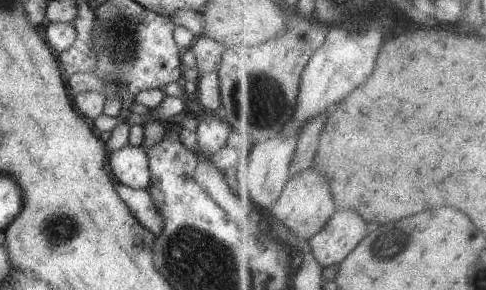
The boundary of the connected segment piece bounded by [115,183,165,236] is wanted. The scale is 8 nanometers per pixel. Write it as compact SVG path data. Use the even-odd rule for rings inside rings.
M116 184L116 193L120 196L120 199L124 204L130 208L134 218L146 228L150 230L152 234L158 236L165 228L164 220L160 216L160 212L156 211L154 202L148 194L147 190L140 190L130 188L122 184Z

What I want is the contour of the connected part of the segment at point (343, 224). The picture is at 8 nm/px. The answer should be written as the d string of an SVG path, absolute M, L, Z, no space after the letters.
M344 210L336 214L336 218L332 218L322 233L316 234L309 243L324 267L340 266L368 234L370 228L364 216L354 210Z

